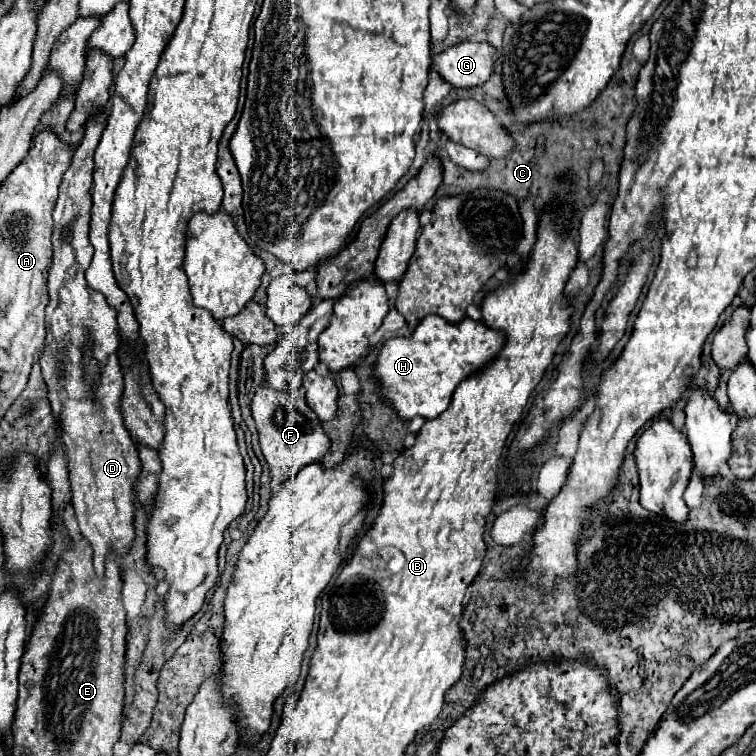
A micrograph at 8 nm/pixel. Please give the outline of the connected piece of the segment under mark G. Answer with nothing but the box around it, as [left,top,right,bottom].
[432,42,498,88]

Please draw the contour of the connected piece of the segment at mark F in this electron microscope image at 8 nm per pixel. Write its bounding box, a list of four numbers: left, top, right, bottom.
[252,386,330,484]

